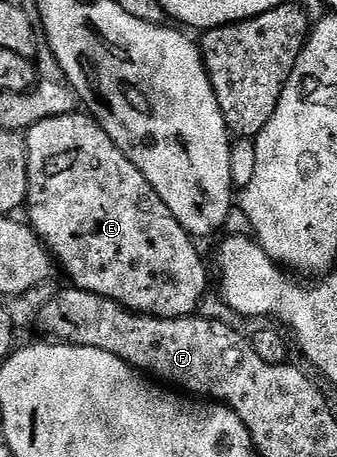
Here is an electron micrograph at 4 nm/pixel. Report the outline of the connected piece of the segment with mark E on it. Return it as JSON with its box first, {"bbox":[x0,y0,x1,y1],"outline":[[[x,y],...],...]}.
{"bbox":[25,113,209,319],"outline":[[[87,113],[53,116],[28,128],[25,131],[25,138],[27,141],[25,211],[31,214],[29,225],[35,230],[36,235],[47,244],[47,249],[51,252],[54,262],[58,266],[59,263],[63,266],[64,273],[71,278],[68,280],[83,291],[97,293],[101,297],[117,301],[121,306],[140,315],[156,315],[162,319],[180,319],[186,315],[196,314],[199,311],[199,303],[209,291],[207,267],[203,264],[202,253],[195,248],[196,240],[181,225],[181,221],[177,221],[177,217],[173,217],[173,213],[169,213],[169,205],[165,205],[165,201],[161,201],[161,197],[157,197],[157,189],[153,189],[153,185],[149,185],[149,181],[145,181],[145,173],[141,173],[141,169],[137,169],[137,165],[133,165],[133,161],[129,161],[123,156],[121,149],[117,149],[117,145],[109,137],[109,133],[105,133],[105,129],[101,129],[98,121],[92,119]]]}

